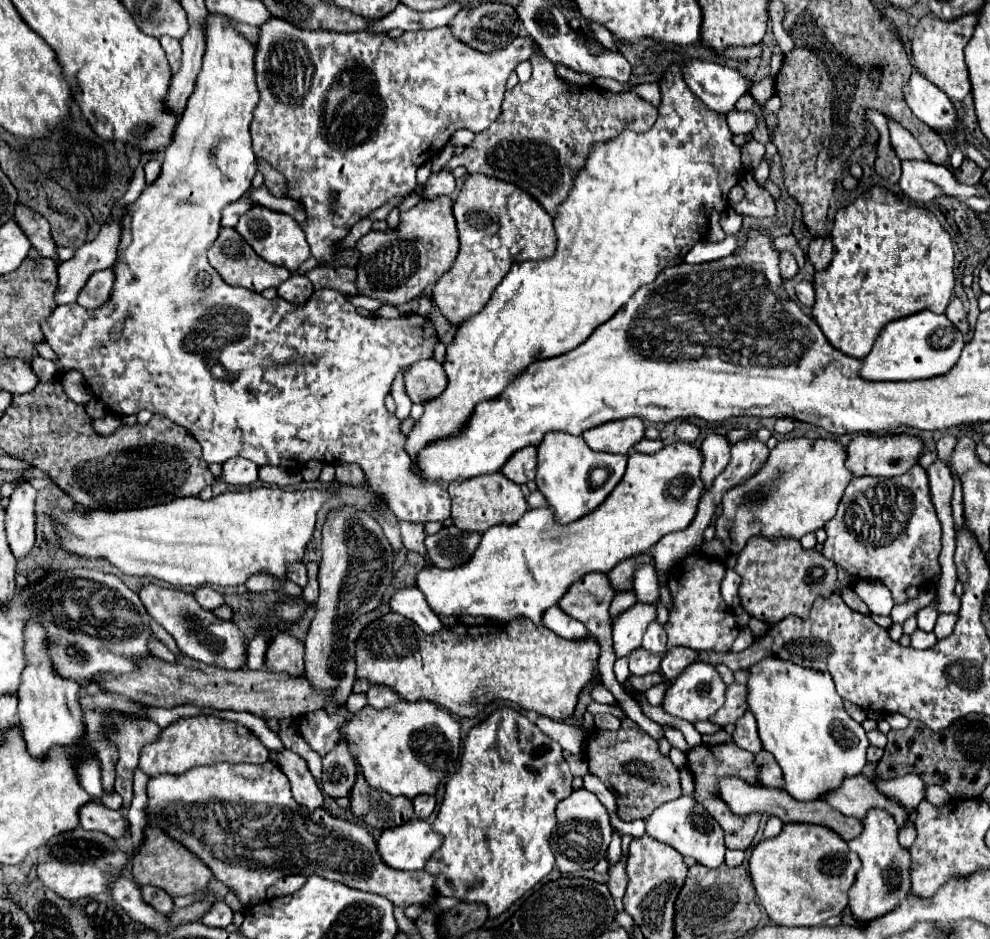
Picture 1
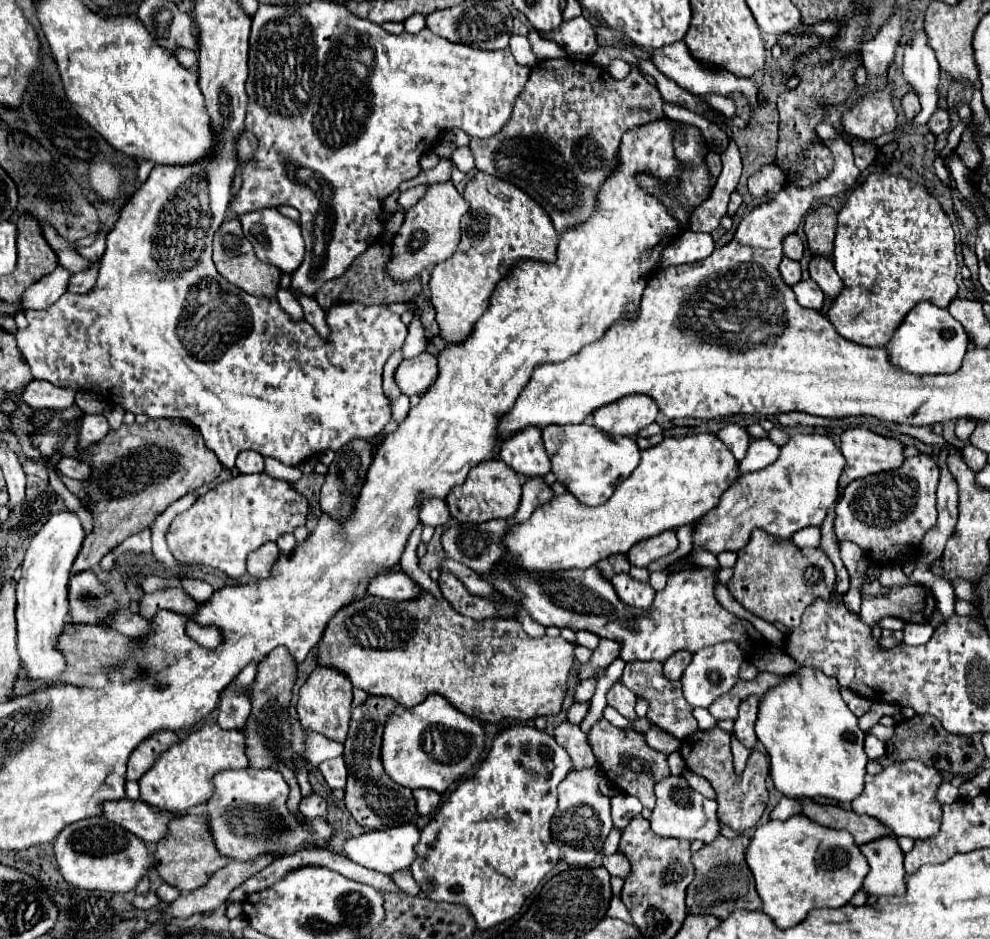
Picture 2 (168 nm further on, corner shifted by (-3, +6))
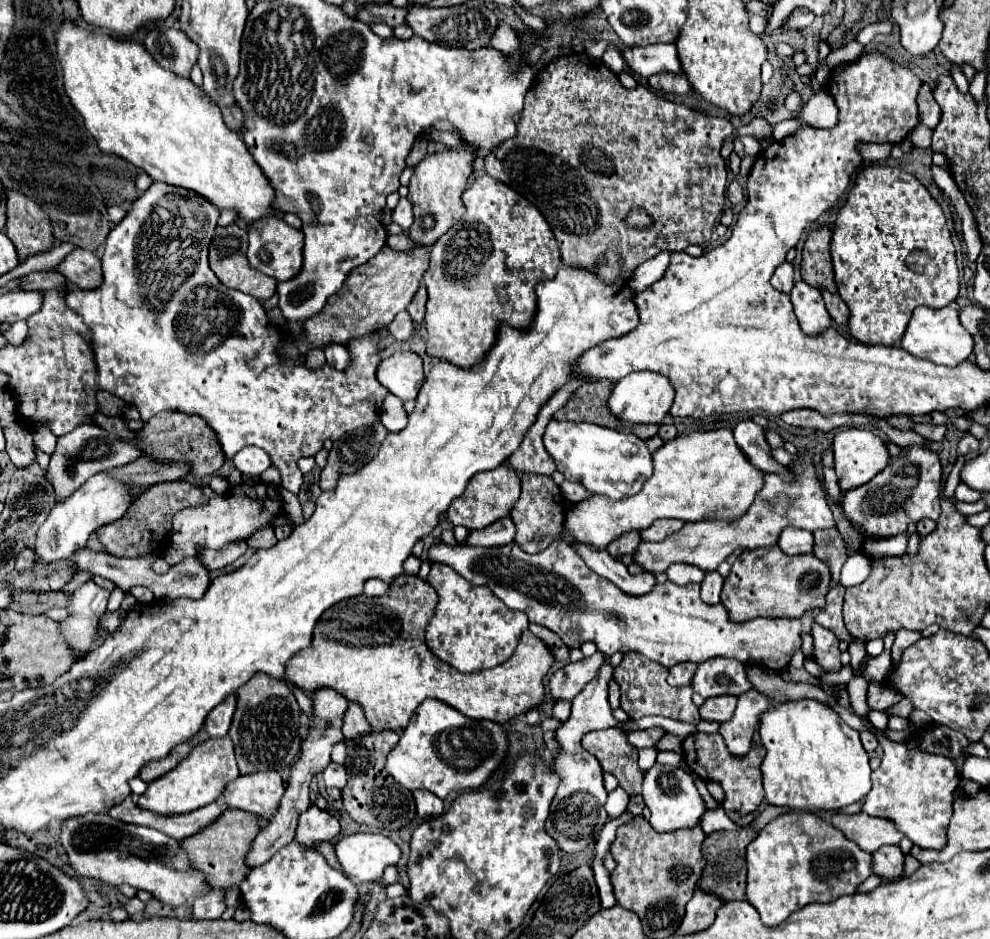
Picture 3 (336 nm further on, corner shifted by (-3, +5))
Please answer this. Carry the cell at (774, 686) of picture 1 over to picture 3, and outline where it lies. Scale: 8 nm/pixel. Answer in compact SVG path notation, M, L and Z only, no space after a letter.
M799 699L769 707L769 711L761 715L759 735L767 749L767 755L761 763L761 773L763 773L765 799L769 805L809 813L837 811L855 801L861 801L861 797L865 797L871 791L869 755L861 745L859 733L851 729L835 711L831 711L823 703L815 699Z

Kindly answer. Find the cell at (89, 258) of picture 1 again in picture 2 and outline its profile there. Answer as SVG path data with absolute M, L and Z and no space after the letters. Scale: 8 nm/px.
M57 266L55 272L43 276L39 282L27 288L27 292L23 294L23 310L49 308L53 302L59 300L59 296L67 292L71 276L73 274L69 270L63 270L63 266Z

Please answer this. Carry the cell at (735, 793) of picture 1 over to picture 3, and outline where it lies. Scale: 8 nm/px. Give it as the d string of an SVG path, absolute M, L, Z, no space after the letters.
M837 813L831 819L831 825L837 827L847 835L847 839L855 841L863 851L877 851L883 845L899 845L903 835L895 831L895 825L887 819L871 817L867 813L857 813L857 815L843 815Z

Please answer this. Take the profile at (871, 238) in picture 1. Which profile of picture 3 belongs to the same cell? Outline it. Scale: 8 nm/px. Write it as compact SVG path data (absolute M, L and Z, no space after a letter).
M867 165L865 169L861 169L861 173L855 179L855 185L845 201L845 205L839 209L837 221L833 225L833 239L831 239L831 259L833 259L833 273L835 273L835 285L839 291L839 297L849 305L851 311L851 319L849 319L849 333L865 343L865 345L899 345L903 339L903 333L907 329L907 323L911 319L911 313L915 307L919 305L927 305L927 307L947 307L949 303L955 301L957 293L959 293L959 271L957 271L957 263L955 263L955 247L951 243L951 233L947 229L945 223L945 215L939 207L939 203L931 197L931 193L911 175L905 173L901 169L889 167L889 165Z

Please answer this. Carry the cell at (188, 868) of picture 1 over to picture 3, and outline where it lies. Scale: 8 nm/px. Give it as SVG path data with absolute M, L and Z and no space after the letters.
M227 809L215 823L211 823L197 835L183 839L181 845L189 853L191 863L197 869L201 867L201 871L205 871L207 881L213 889L231 889L231 887L237 887L241 881L245 881L245 877L249 875L251 867L245 863L245 857L251 849L255 835L267 823L269 821L259 815L253 815L253 813L247 813L241 809Z

